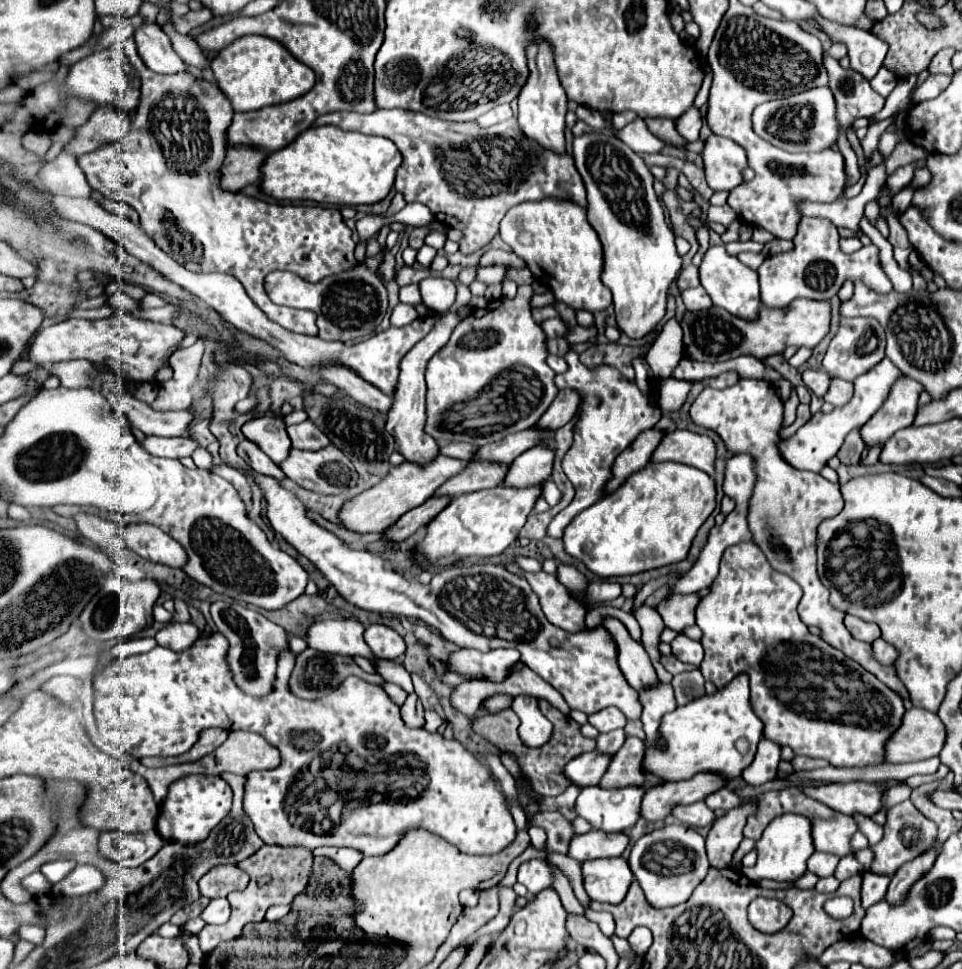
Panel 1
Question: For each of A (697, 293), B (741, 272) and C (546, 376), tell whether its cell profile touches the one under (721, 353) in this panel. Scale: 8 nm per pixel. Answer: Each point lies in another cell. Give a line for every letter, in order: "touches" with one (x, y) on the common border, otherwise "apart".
A: touches (698, 310)
B: touches (737, 315)
C: apart

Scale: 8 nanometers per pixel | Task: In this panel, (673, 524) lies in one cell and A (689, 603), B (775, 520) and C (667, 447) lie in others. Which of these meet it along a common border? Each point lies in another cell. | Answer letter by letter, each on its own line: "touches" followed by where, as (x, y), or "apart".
A: apart
B: apart
C: touches (686, 464)

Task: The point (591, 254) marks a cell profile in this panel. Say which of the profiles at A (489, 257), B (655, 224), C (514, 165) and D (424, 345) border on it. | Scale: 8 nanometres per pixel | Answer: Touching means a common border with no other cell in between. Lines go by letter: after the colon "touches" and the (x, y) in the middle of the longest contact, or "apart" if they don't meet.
A: touches (518, 257)
B: touches (601, 256)
C: touches (539, 200)
D: apart

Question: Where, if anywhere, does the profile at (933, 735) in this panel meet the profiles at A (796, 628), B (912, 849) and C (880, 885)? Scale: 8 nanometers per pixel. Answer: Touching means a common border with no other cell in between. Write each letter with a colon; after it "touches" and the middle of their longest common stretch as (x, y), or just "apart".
A: touches (892, 736)
B: apart
C: apart

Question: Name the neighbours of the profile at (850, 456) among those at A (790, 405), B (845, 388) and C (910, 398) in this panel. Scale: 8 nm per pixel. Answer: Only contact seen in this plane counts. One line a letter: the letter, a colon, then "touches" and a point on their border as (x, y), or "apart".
A: apart
B: apart
C: touches (862, 438)

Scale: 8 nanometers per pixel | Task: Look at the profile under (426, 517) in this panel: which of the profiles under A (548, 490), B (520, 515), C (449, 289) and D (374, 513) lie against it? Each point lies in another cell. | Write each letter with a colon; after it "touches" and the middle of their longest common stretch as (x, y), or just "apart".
A: apart
B: touches (440, 513)
C: apart
D: touches (409, 510)

